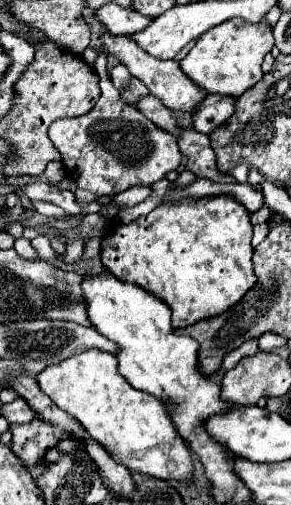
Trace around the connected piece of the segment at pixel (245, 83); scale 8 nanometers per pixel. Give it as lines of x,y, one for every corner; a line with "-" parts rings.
233,18
201,34
197,44
179,64
181,70
207,94
221,94
223,90
223,96
239,98
245,90
249,90
253,84
261,80
263,56
271,48
273,48
273,32
267,22
247,24
241,18

